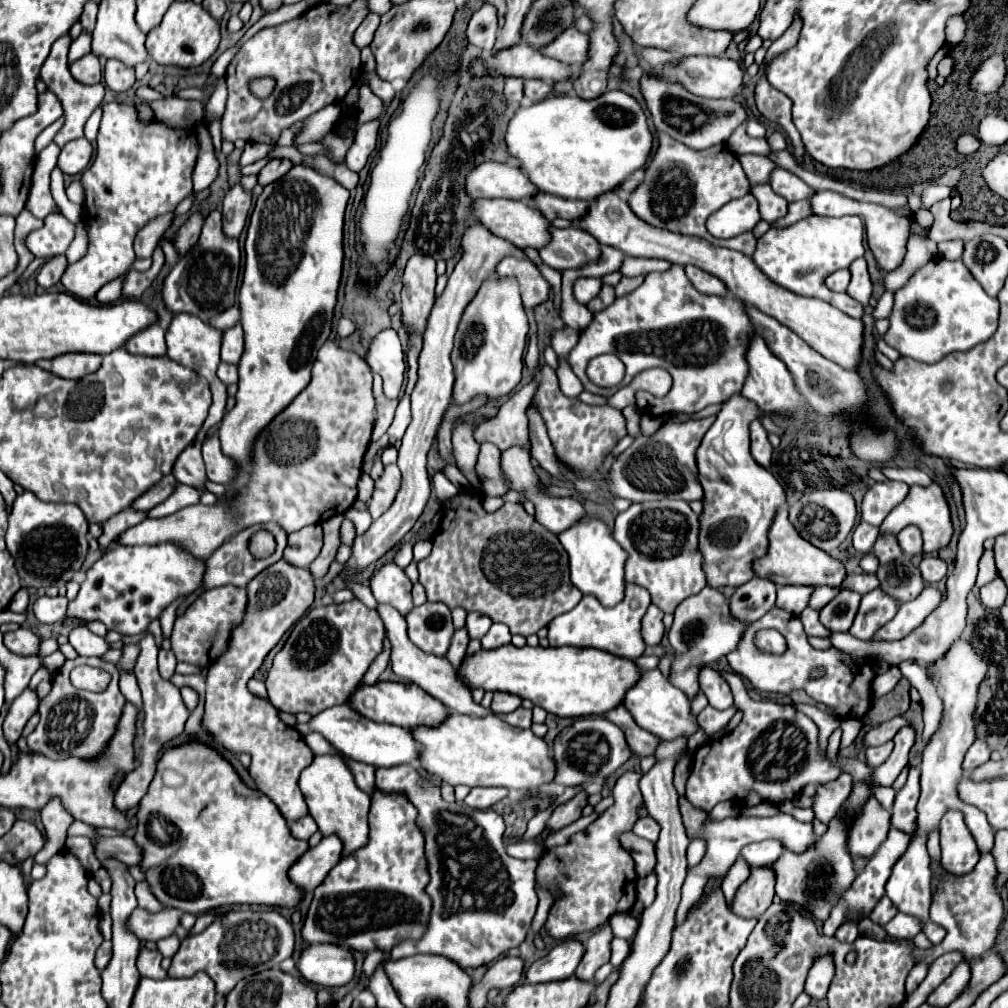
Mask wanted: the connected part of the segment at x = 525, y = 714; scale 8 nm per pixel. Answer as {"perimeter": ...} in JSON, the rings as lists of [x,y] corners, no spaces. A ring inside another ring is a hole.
{"perimeter":[[[518,708],[514,710],[512,714],[498,714],[504,722],[512,724],[512,726],[518,726],[518,728],[530,728],[532,726],[532,710],[528,708]]]}

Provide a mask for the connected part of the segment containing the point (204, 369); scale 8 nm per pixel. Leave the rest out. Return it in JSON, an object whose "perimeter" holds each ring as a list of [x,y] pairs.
{"perimeter":[[[176,314],[166,330],[166,344],[168,344],[168,358],[176,360],[178,364],[184,364],[186,368],[192,368],[194,372],[200,372],[202,378],[206,378],[210,392],[212,392],[212,406],[208,412],[208,418],[204,422],[204,426],[200,428],[196,442],[202,442],[208,434],[208,430],[212,426],[216,426],[222,416],[224,416],[224,406],[226,406],[226,386],[216,376],[218,364],[220,364],[220,346],[222,346],[222,330],[212,328],[208,322],[196,318],[196,316],[188,316],[188,314]]]}

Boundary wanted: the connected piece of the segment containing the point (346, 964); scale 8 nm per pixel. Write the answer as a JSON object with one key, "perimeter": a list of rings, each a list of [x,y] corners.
{"perimeter":[[[312,944],[302,952],[296,968],[304,980],[326,988],[336,988],[354,978],[356,962],[352,950],[346,946]]]}

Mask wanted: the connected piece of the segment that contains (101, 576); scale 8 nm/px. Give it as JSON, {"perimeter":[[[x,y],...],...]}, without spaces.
{"perimeter":[[[170,542],[158,546],[116,546],[110,552],[106,552],[100,560],[96,560],[92,568],[86,572],[76,600],[72,600],[68,606],[68,614],[80,616],[82,620],[100,620],[106,624],[108,630],[116,630],[120,634],[142,634],[148,628],[148,624],[154,618],[158,618],[170,602],[174,602],[178,596],[196,592],[200,588],[202,574],[204,562],[188,556]]]}

